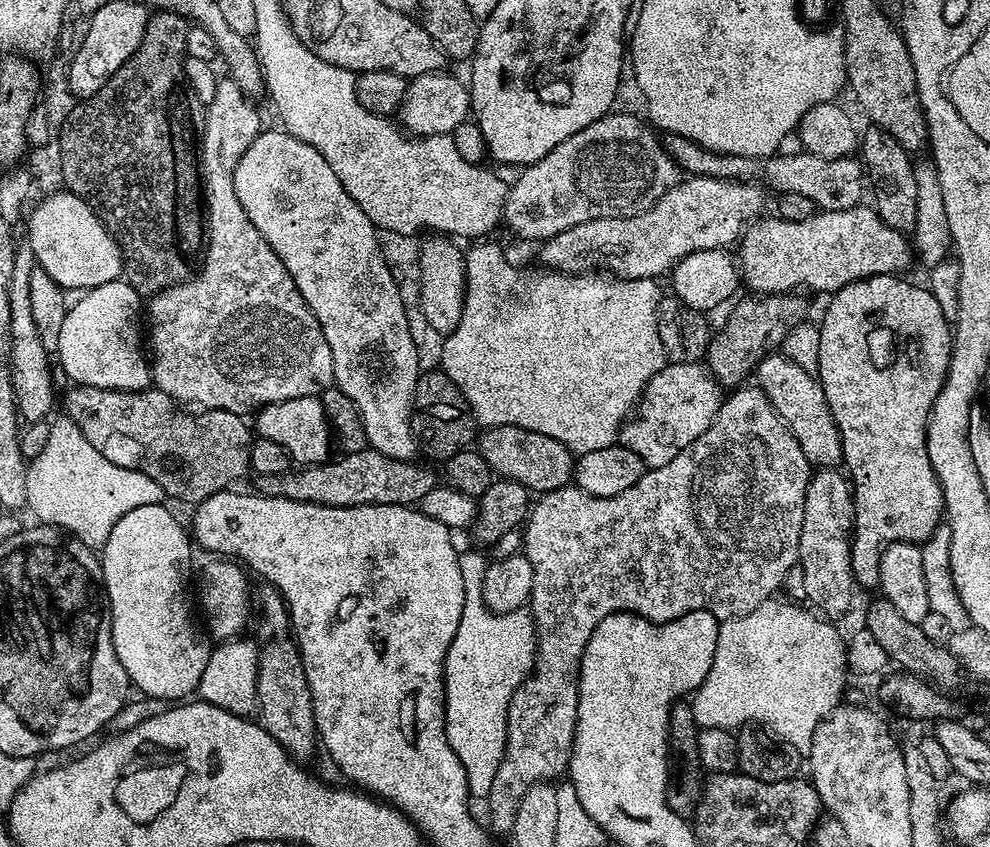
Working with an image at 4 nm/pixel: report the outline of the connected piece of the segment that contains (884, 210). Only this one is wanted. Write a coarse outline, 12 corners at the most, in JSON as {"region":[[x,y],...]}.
{"region":[[875,126],[859,141],[876,213],[911,233],[918,222],[913,153]]}

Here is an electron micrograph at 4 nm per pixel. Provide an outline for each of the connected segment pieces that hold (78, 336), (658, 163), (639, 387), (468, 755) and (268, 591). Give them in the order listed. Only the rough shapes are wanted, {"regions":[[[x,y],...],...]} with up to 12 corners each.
{"regions":[[[127,279],[69,307],[54,352],[73,385],[143,392],[142,297]],[[619,110],[511,181],[503,223],[543,242],[633,216],[682,173]],[[498,245],[464,257],[442,371],[475,423],[617,443],[666,363],[648,328],[516,328],[540,284]],[[460,552],[464,605],[444,659],[446,738],[487,797],[510,698],[536,664],[531,611],[482,598]],[[279,588],[254,596],[259,723],[297,762],[318,752],[300,649]]]}

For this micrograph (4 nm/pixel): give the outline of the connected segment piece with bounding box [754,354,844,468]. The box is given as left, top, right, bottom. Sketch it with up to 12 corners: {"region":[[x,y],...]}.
{"region":[[765,356],[754,380],[820,468],[843,461],[819,379]]}

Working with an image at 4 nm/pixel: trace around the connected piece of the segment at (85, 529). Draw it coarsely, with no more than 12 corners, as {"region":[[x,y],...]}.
{"region":[[67,418],[26,474],[27,511],[93,550],[161,503]]}

